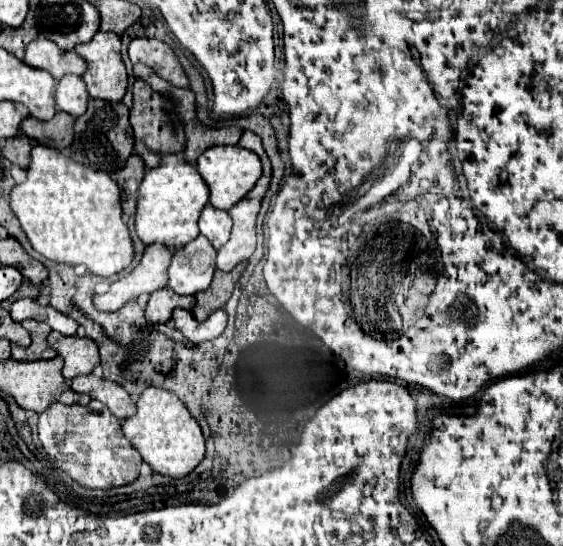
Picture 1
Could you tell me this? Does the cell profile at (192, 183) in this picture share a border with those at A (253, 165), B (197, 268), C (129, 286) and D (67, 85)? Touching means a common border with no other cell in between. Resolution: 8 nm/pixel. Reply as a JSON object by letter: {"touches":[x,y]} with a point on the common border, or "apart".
{"A":{"touches":[204,183]},"B":{"touches":[190,240]},"C":{"touches":[162,245]},"D":"apart"}

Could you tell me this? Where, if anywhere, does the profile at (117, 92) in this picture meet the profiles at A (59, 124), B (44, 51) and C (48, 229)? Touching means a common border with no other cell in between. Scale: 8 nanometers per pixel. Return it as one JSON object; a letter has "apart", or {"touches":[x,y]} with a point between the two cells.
{"A":"apart","B":{"touches":[82,59]},"C":"apart"}

